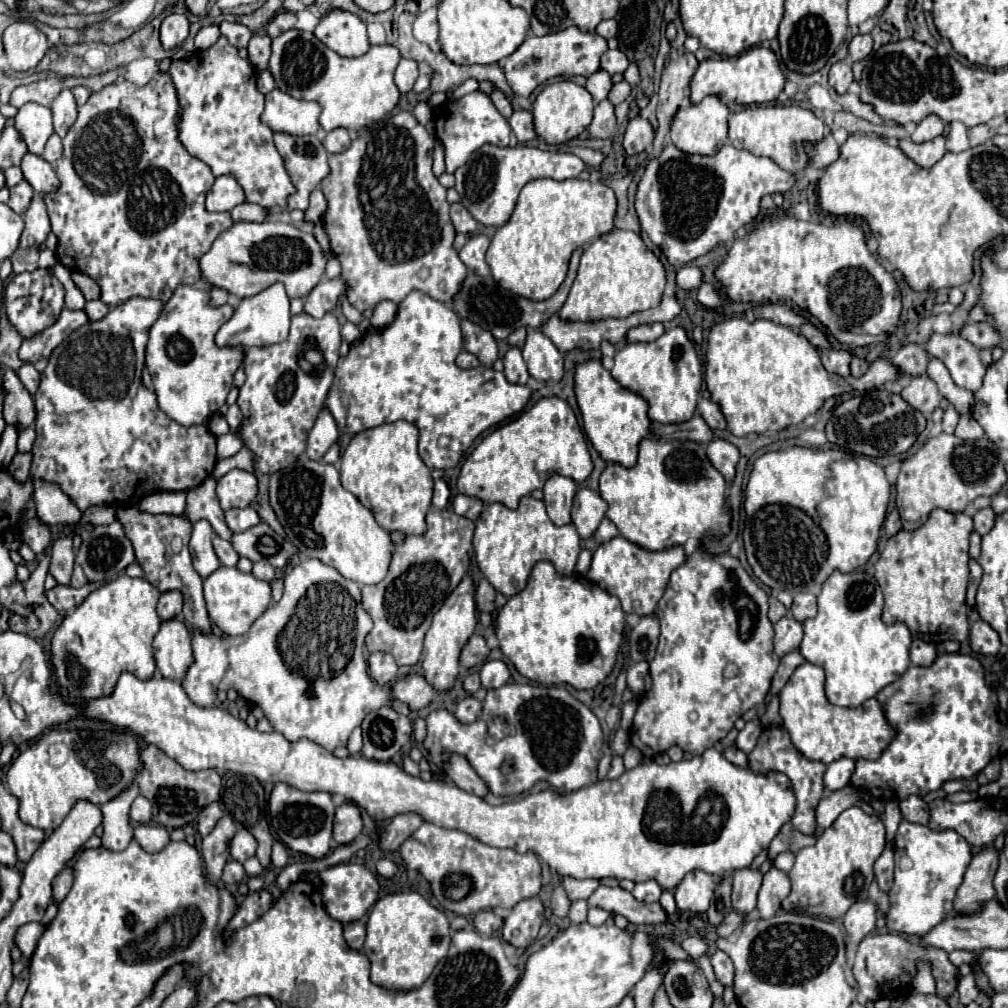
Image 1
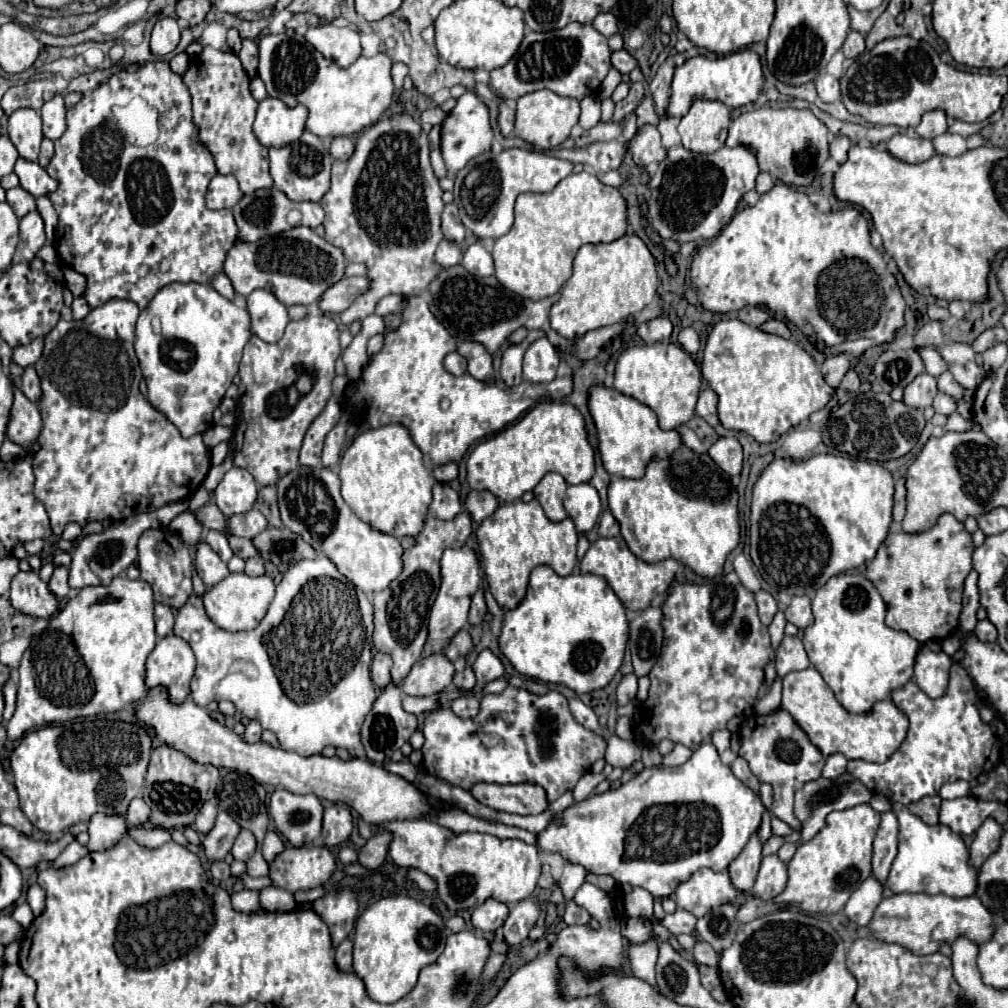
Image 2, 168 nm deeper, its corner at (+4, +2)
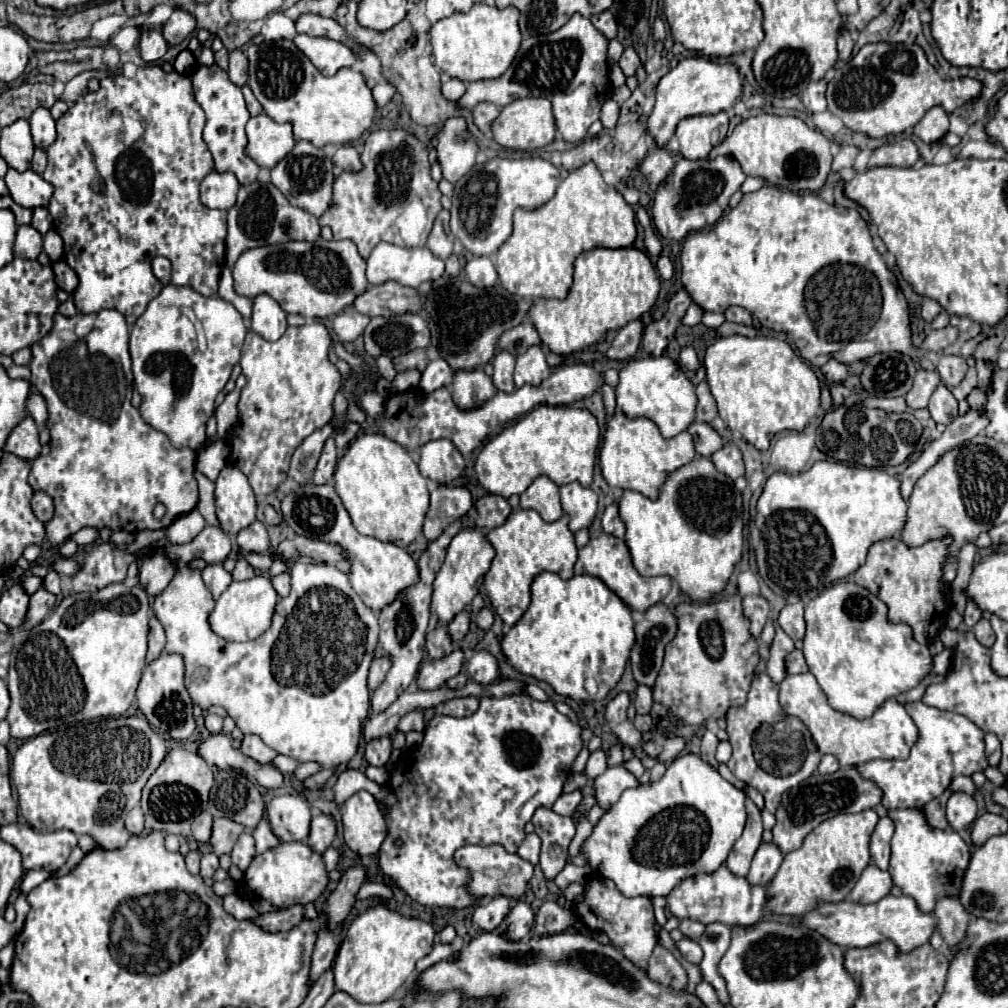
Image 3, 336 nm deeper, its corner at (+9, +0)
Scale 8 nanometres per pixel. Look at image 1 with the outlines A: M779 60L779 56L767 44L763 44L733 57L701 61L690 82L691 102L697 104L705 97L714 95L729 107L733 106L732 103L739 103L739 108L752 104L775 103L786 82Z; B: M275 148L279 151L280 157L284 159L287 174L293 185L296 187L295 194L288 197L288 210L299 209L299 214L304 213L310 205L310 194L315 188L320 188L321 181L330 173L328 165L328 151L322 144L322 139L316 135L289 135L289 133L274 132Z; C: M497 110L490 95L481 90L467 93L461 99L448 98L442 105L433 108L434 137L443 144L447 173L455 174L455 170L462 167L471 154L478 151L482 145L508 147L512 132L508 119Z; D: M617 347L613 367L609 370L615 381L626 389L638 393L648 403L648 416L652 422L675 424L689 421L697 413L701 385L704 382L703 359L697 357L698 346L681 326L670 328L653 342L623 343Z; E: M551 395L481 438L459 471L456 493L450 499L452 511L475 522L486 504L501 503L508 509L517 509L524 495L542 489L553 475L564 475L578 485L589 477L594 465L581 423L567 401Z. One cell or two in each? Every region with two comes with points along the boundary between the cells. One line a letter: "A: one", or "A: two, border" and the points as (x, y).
A: one
B: one
C: one
D: one
E: two, border (456, 493), (478, 498), (484, 505)

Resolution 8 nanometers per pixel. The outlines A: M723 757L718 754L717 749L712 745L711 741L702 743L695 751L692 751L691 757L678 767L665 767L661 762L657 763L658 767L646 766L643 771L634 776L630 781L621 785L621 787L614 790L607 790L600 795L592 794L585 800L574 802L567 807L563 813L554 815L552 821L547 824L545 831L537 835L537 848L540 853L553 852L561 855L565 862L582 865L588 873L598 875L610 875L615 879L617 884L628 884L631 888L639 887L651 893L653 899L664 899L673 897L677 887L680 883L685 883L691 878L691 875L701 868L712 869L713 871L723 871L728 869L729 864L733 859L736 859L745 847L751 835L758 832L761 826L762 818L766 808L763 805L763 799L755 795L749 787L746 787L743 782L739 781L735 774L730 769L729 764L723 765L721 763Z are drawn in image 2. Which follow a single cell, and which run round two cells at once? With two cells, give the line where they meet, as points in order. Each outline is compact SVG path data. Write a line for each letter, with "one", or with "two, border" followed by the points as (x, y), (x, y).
A: one

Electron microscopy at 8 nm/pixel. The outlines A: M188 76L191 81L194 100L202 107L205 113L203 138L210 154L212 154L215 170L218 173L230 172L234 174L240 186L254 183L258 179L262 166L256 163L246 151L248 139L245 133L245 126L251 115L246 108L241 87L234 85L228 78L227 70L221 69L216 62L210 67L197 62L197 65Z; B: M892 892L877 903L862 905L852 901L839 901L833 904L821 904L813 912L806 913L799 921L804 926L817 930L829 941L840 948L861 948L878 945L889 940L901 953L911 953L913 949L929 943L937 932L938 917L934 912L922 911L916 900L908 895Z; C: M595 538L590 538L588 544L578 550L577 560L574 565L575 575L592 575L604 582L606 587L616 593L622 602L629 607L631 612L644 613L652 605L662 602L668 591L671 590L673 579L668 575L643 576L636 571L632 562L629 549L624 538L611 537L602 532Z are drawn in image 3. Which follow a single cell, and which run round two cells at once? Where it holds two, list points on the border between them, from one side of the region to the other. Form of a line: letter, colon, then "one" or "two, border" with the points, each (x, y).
A: one
B: one
C: one

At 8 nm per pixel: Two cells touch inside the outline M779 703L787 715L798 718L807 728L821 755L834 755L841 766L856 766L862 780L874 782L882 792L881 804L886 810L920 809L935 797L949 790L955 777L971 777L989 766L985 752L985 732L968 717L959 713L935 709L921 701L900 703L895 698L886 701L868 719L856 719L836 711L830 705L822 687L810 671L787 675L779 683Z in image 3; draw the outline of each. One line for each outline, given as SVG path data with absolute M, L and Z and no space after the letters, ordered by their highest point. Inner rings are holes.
M810 671L787 675L779 683L779 703L787 715L798 718L807 728L819 753L834 755L841 766L858 766L875 759L902 760L918 740L918 728L903 703L895 698L889 699L868 719L856 719L832 708L826 693Z
M921 701L904 703L916 727L918 740L902 760L875 759L856 766L862 780L874 782L882 792L881 804L886 810L920 809L935 797L949 790L955 777L971 777L989 766L985 752L985 732L968 717L935 709Z

